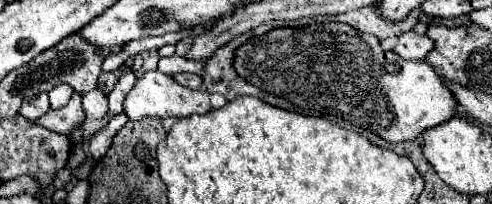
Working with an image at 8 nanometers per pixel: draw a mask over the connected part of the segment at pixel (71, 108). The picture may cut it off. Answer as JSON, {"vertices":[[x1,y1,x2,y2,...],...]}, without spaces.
{"vertices":[[75,93,71,101,61,109,49,109,41,119,35,121,35,125,43,125,49,131,69,135,77,123,85,121,85,113,81,109,81,97]]}

